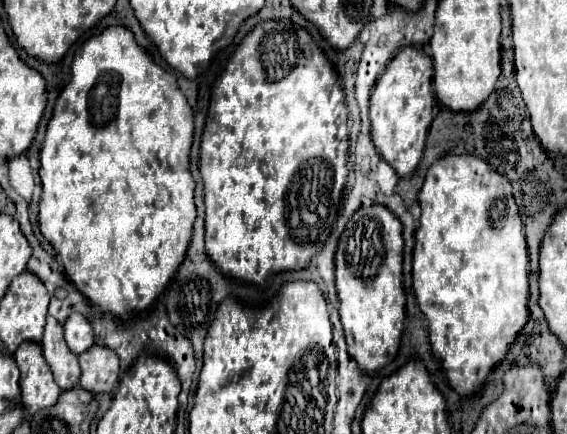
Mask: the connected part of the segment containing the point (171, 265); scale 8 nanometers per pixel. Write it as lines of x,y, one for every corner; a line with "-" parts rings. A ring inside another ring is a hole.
110,25
100,35
88,39
74,55
72,69
70,69
70,83
62,89
60,97
54,105
54,115
46,127
46,137
40,147
40,179
42,179
42,197
40,197
40,231
44,239
52,243
56,253
60,255
64,263
64,271
68,279
76,285
76,289
86,295
92,303
100,307
102,313
114,313
116,317
130,317
132,313
148,309
156,297
166,289
174,273
178,271
178,265
182,263
182,257
188,249
190,237
192,237
192,223
196,217
194,207
194,179
188,171
188,159
190,159
190,147
192,147
192,135
194,135
194,115
192,109
178,89
176,79
166,73
162,67
158,67
150,55
136,43
136,37
130,29
122,25

